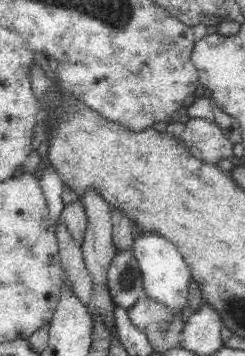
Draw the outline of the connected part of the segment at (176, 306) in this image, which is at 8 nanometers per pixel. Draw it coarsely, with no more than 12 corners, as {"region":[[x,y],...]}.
{"region":[[143,232],[130,249],[145,296],[180,313],[191,274],[176,246]]}

